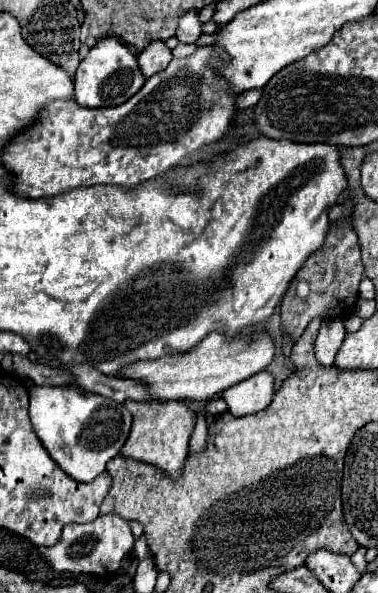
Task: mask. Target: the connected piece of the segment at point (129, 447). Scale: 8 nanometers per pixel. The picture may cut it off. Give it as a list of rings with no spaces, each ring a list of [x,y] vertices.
[[[124,401],[126,409],[132,413],[132,429],[128,435],[128,441],[122,447],[122,455],[150,463],[166,471],[172,479],[176,479],[182,473],[186,455],[188,455],[188,439],[194,429],[194,413],[186,409],[182,401],[170,401],[170,403],[154,403],[154,401]]]

